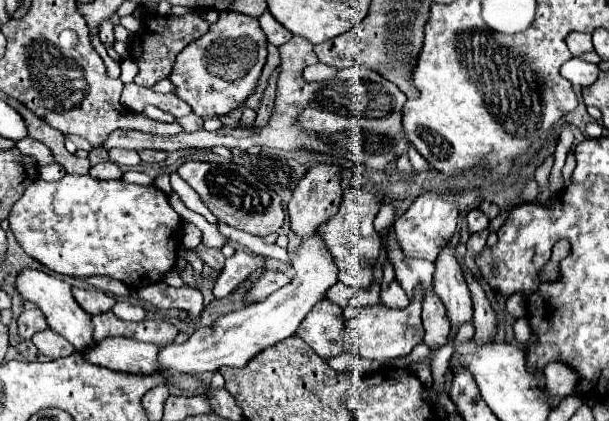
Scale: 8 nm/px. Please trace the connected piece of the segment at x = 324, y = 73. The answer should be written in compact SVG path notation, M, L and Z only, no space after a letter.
M317 62L317 64L307 66L307 68L303 70L303 76L305 76L305 80L307 80L307 82L319 82L319 80L331 78L335 72L337 72L337 70L333 70L331 66L325 66L325 64Z

